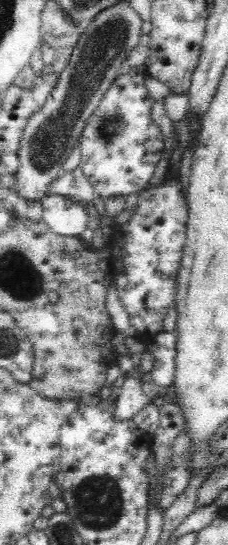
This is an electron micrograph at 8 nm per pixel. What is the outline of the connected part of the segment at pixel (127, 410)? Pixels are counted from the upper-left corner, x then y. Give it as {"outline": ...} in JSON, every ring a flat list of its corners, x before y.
{"outline":[[126,375,126,380,115,398,115,418,118,420,133,418,138,410,142,410,146,404,152,402,142,388,140,380]]}

